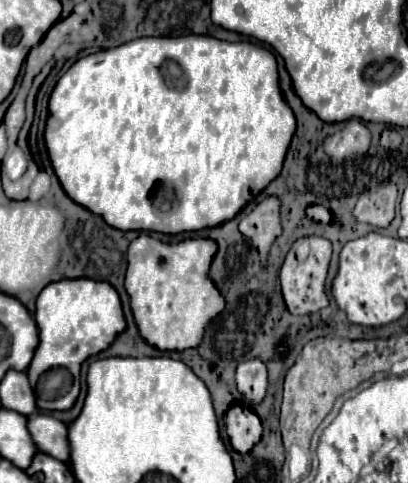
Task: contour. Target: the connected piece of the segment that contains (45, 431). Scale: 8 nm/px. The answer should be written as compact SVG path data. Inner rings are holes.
M37 413L29 417L27 429L31 431L31 437L39 451L47 451L47 455L67 461L69 459L69 441L67 441L67 425L63 425L59 419Z

